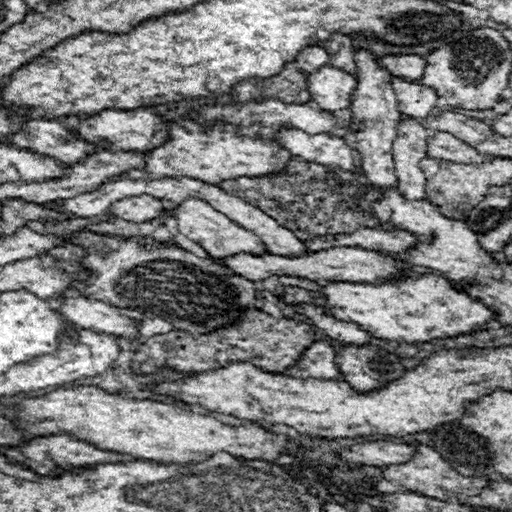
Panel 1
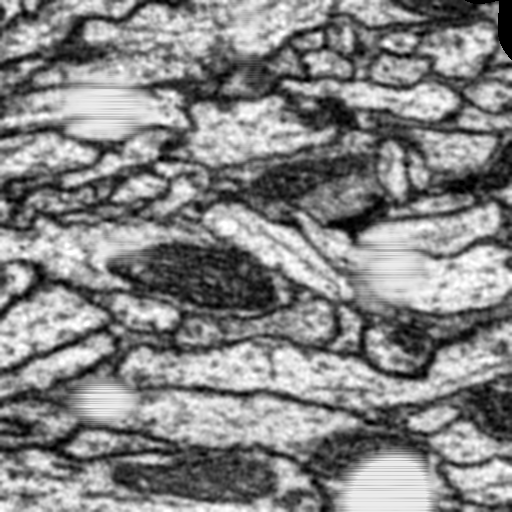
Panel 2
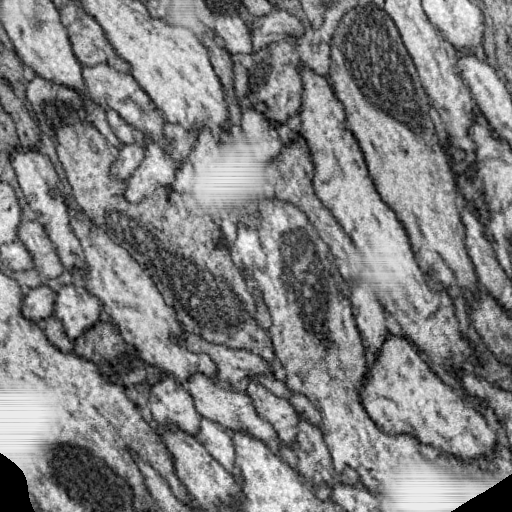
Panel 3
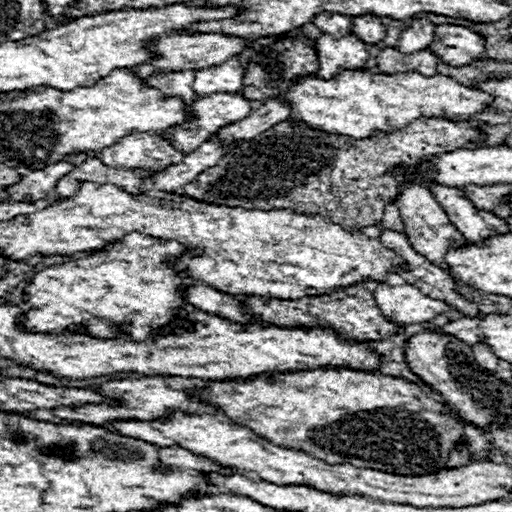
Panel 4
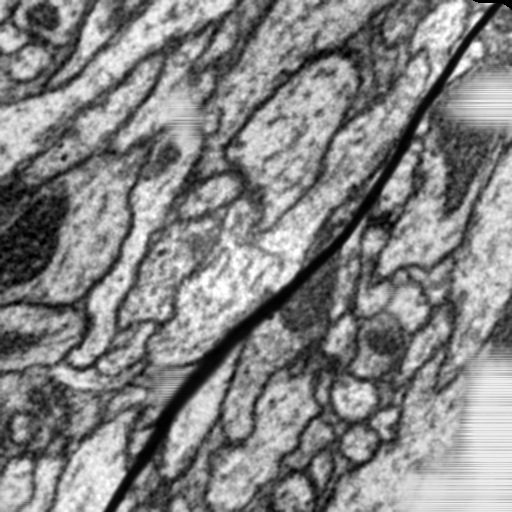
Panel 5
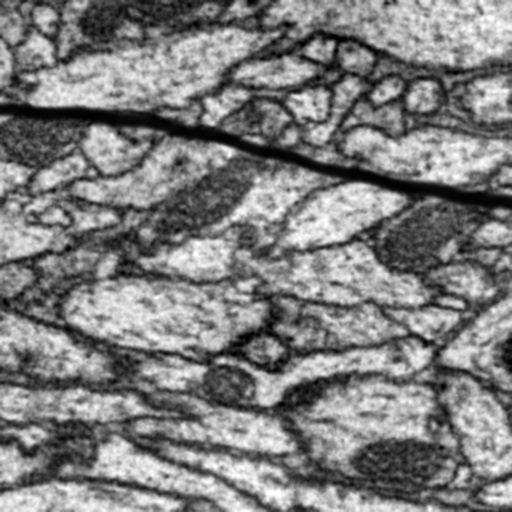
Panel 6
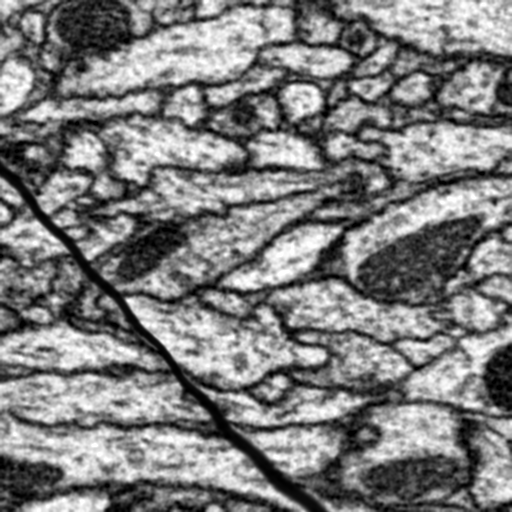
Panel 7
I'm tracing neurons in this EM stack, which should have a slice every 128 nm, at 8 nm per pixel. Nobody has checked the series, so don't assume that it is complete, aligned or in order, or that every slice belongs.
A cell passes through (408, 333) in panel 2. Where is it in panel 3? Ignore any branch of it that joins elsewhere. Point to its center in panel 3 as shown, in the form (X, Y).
(274, 79)

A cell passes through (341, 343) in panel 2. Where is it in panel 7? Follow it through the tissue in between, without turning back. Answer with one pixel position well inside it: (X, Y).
(421, 352)

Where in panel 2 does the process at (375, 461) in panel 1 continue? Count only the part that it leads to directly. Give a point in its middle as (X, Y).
(434, 418)

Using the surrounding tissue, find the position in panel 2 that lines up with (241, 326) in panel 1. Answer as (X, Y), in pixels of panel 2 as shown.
(253, 303)

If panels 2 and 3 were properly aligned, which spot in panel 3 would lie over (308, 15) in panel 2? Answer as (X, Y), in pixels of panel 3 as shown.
(33, 351)

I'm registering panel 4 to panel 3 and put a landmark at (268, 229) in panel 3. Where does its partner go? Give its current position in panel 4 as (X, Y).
(306, 253)

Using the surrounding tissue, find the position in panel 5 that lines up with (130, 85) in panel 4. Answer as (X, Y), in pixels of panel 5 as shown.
(456, 221)

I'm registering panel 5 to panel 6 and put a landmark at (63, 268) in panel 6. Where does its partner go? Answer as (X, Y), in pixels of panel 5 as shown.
(361, 94)

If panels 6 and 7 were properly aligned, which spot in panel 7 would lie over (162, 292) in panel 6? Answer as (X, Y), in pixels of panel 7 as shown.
(154, 304)

